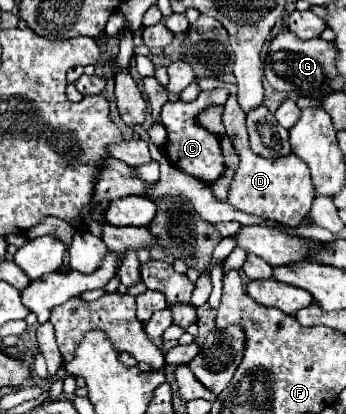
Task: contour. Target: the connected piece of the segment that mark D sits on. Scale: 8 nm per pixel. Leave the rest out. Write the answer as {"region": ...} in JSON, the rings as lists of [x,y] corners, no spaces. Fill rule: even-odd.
{"region":[[[234,95],[228,97],[228,103],[222,113],[224,129],[230,141],[234,143],[238,155],[240,155],[240,167],[236,169],[236,175],[230,183],[228,191],[228,203],[236,207],[238,211],[258,215],[262,219],[274,219],[282,225],[298,227],[302,219],[308,215],[312,201],[314,201],[314,187],[310,183],[310,171],[308,167],[296,157],[286,155],[278,159],[264,159],[256,153],[252,153],[248,139],[244,139],[244,127],[246,127],[246,113],[238,107],[238,101]]]}

